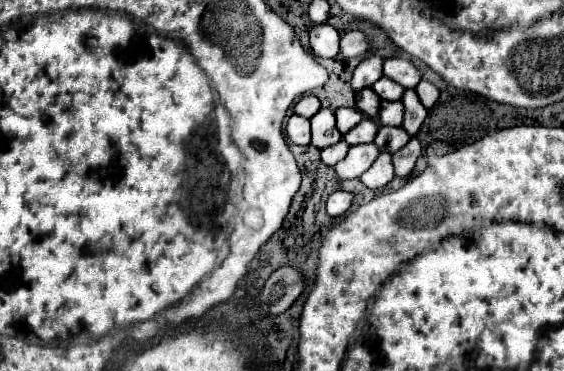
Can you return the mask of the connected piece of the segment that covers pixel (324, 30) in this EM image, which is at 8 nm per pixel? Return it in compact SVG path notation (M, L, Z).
M329 24L313 26L309 32L311 48L317 58L335 58L339 54L339 32Z

